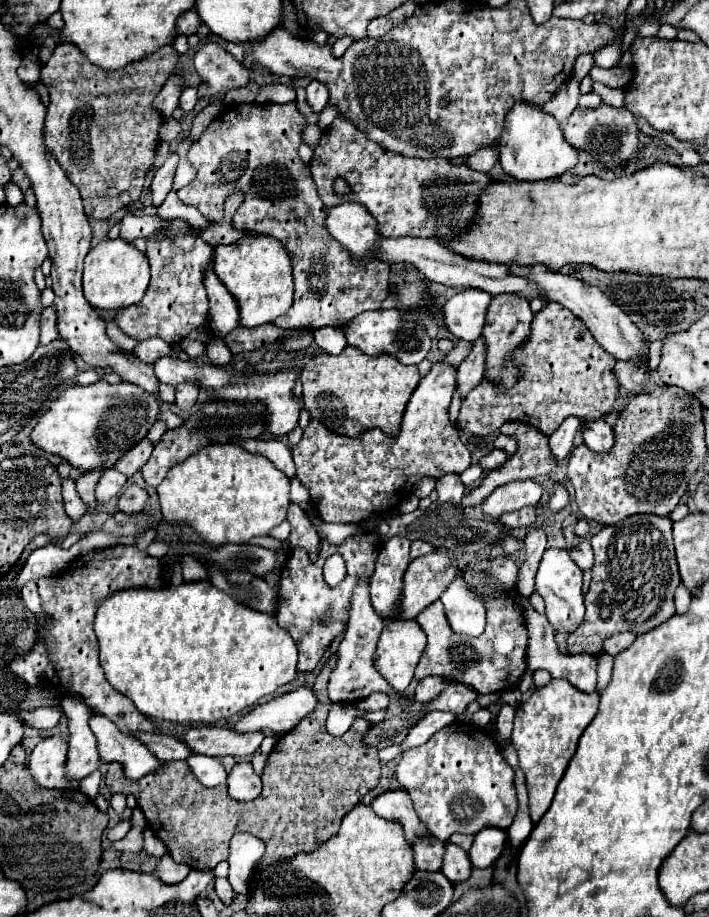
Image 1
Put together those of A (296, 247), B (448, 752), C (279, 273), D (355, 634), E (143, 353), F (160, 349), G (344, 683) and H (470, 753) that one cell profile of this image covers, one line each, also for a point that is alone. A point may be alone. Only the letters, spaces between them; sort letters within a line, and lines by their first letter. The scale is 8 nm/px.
A
B H
C
D G
E F

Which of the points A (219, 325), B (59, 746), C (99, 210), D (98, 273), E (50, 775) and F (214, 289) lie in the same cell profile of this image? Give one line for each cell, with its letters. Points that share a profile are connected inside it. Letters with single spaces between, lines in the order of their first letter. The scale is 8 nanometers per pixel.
A F
B E
C
D

